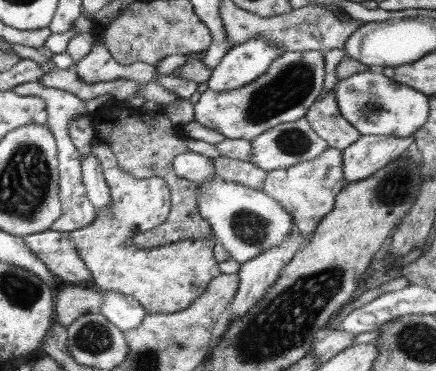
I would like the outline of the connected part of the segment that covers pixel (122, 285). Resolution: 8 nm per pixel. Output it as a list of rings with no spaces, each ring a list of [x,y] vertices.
[[[97,137],[93,139],[92,152],[101,161],[111,201],[109,207],[97,211],[93,223],[72,230],[69,237],[77,247],[79,257],[90,270],[95,285],[135,298],[145,313],[172,314],[186,310],[205,291],[211,280],[221,274],[214,258],[216,237],[211,236],[207,240],[187,238],[161,246],[137,248],[133,244],[133,235],[137,233],[135,206],[161,204],[171,207],[170,188],[162,178],[138,179],[126,173],[118,165],[111,145]]]

